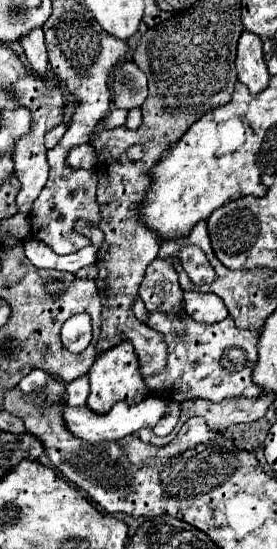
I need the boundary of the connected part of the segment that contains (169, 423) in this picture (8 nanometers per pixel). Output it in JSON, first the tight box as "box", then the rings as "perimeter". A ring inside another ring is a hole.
{"box":[153,402,181,436],"perimeter":[[[179,402],[171,404],[169,412],[163,416],[163,420],[159,420],[159,424],[153,428],[153,432],[155,432],[157,436],[167,436],[167,434],[175,428],[175,424],[177,424],[177,420],[179,420],[179,414],[181,414]]]}

